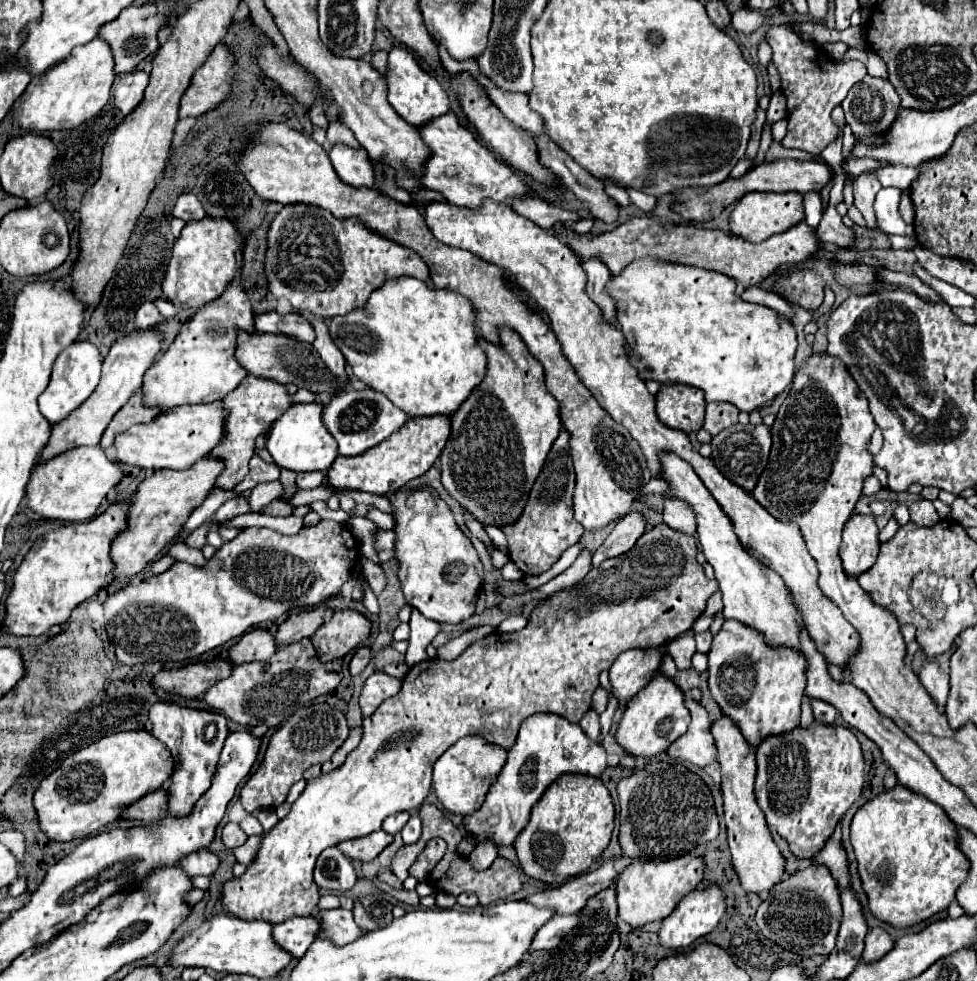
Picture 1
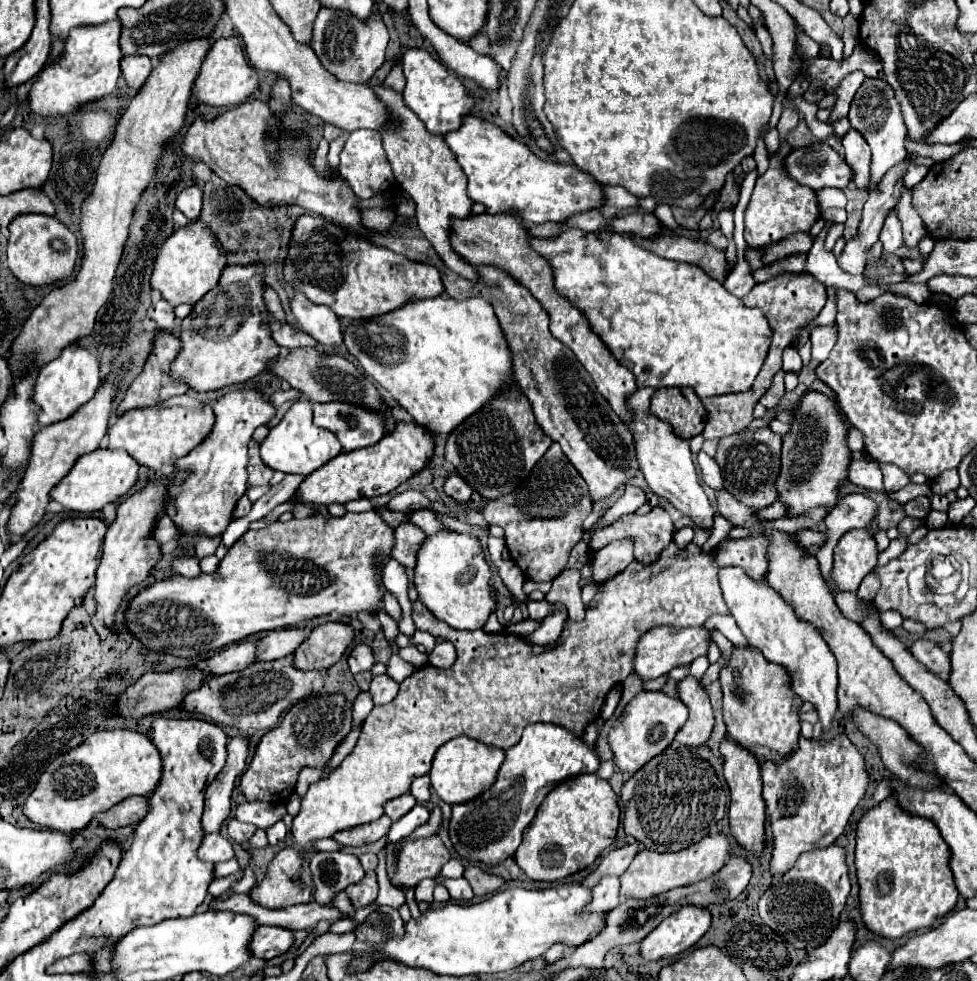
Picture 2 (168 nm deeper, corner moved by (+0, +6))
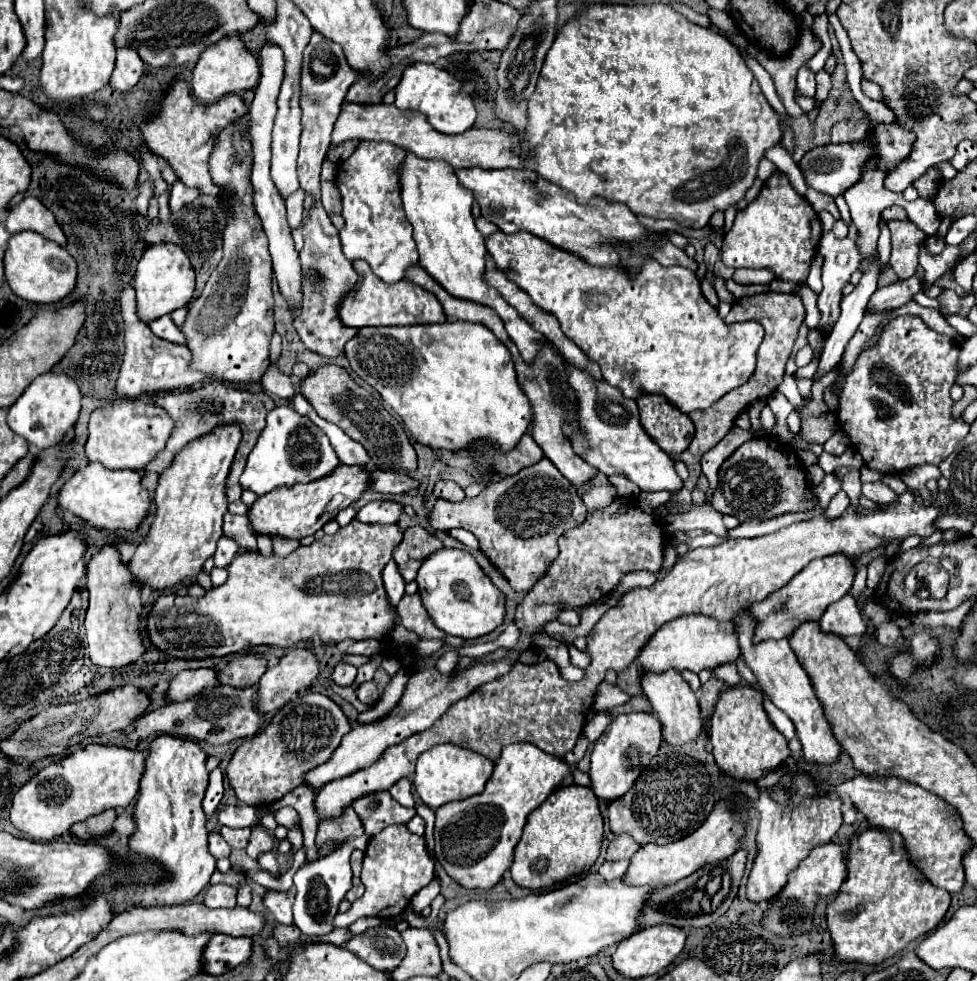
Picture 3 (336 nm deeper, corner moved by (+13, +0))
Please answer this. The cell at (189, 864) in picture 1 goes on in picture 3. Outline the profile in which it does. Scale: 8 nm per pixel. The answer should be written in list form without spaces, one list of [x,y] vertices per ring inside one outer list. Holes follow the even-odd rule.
[[[209,833],[209,853],[215,859],[223,859],[223,857],[229,857],[231,847],[221,839],[219,833]]]

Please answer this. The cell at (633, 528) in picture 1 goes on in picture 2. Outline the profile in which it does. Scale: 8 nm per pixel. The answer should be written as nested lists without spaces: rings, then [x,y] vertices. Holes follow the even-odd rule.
[[[614,541],[614,545],[606,545],[598,557],[590,559],[592,565],[592,581],[594,583],[604,583],[624,571],[630,563],[634,561],[632,555],[632,545],[628,541]],[[604,577],[604,579],[602,579]]]

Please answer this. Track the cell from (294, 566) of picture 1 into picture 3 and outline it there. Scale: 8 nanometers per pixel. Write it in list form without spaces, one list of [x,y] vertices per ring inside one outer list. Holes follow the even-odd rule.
[[[353,519],[347,527],[339,527],[335,535],[325,535],[313,541],[309,547],[299,547],[287,557],[271,553],[265,557],[261,551],[239,551],[227,565],[227,581],[219,587],[209,589],[203,597],[195,599],[189,595],[161,595],[153,603],[147,617],[149,641],[165,655],[177,659],[207,659],[223,657],[229,653],[243,651],[253,645],[275,645],[291,647],[297,641],[307,641],[315,633],[323,643],[339,643],[343,639],[381,639],[385,653],[393,653],[401,659],[405,669],[421,667],[421,657],[411,655],[407,647],[391,649],[387,631],[395,625],[395,609],[387,603],[385,587],[381,581],[381,569],[391,561],[391,551],[399,545],[403,531],[397,525],[367,525]]]

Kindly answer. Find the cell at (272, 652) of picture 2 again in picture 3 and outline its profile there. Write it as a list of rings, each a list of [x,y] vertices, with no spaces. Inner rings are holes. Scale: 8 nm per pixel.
[[[247,653],[239,659],[233,659],[223,671],[219,671],[219,683],[245,687],[257,683],[259,677],[267,671],[267,659],[261,653]]]

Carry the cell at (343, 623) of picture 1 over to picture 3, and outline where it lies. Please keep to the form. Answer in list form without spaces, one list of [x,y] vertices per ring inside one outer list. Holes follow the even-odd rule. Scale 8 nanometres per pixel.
[[[291,649],[259,679],[259,709],[271,717],[293,693],[307,689],[319,675],[319,659],[309,649]]]

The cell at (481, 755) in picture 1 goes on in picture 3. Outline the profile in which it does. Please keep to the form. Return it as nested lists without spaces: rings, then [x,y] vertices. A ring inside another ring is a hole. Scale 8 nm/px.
[[[439,745],[425,751],[419,757],[413,783],[421,801],[431,809],[437,809],[445,803],[481,793],[491,773],[493,773],[493,761],[489,761],[487,757],[481,757],[479,753],[463,749],[459,745]]]

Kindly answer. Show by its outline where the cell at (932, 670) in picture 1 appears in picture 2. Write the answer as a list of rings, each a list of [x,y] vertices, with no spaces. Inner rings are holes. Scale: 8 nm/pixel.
[[[916,639],[910,647],[910,653],[932,673],[940,675],[942,671],[950,671],[950,659],[942,653],[942,649],[928,639]]]

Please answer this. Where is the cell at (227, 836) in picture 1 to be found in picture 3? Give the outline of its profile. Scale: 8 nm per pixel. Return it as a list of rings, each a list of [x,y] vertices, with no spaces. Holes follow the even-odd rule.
[[[221,827],[221,837],[233,849],[245,849],[247,843],[249,843],[249,835],[251,835],[251,829],[229,829],[229,827]]]

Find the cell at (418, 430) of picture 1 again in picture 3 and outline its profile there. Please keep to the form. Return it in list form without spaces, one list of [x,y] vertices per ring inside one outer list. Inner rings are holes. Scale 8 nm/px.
[[[339,465],[329,475],[305,483],[305,485],[293,485],[293,487],[279,487],[271,493],[259,497],[251,509],[247,511],[247,517],[251,521],[253,531],[267,533],[267,535],[283,535],[301,539],[305,535],[313,535],[317,529],[321,529],[327,521],[335,519],[335,515],[353,505],[357,499],[361,499],[363,491],[369,489],[371,471],[367,467],[349,467]]]

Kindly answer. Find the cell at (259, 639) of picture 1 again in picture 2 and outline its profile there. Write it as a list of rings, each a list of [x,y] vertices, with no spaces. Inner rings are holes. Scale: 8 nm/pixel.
[[[250,641],[234,643],[226,649],[216,651],[208,659],[208,673],[212,673],[212,675],[234,673],[234,671],[246,669],[250,663],[254,663],[254,643],[250,643]]]

